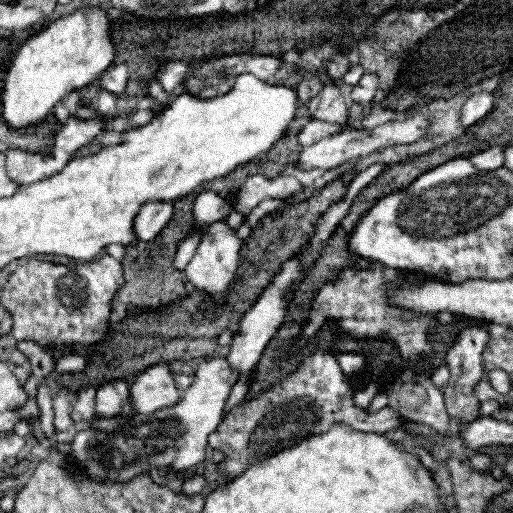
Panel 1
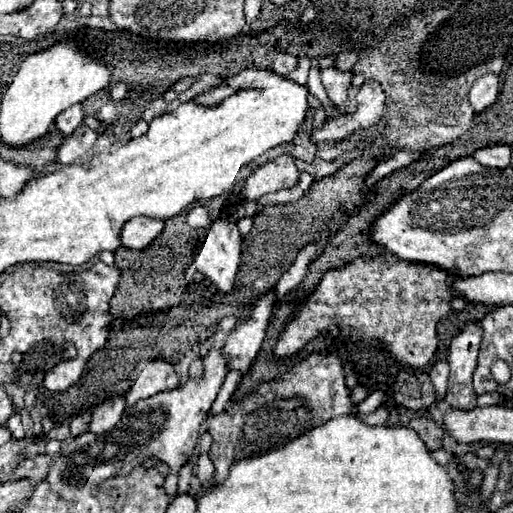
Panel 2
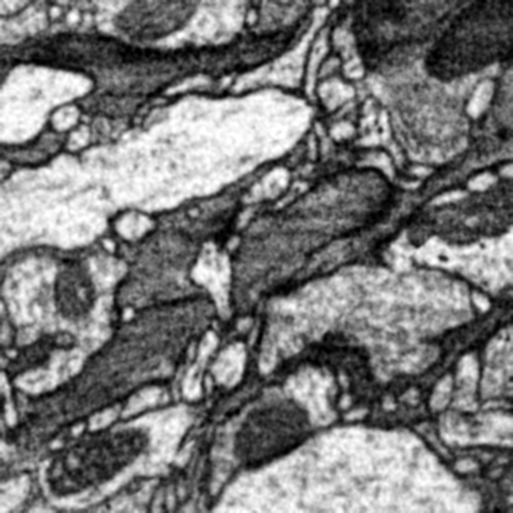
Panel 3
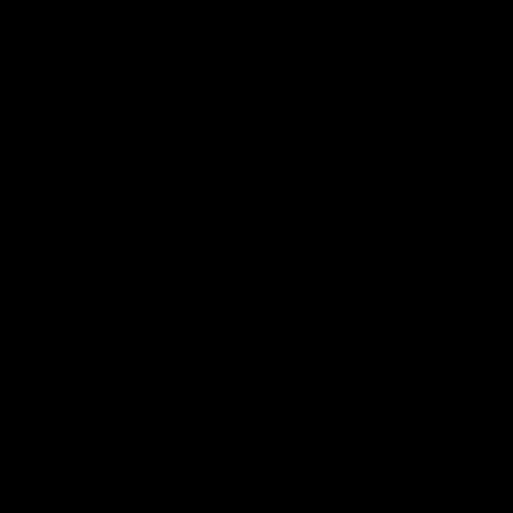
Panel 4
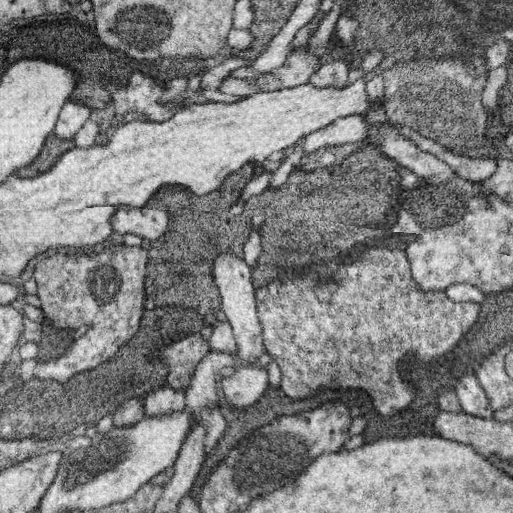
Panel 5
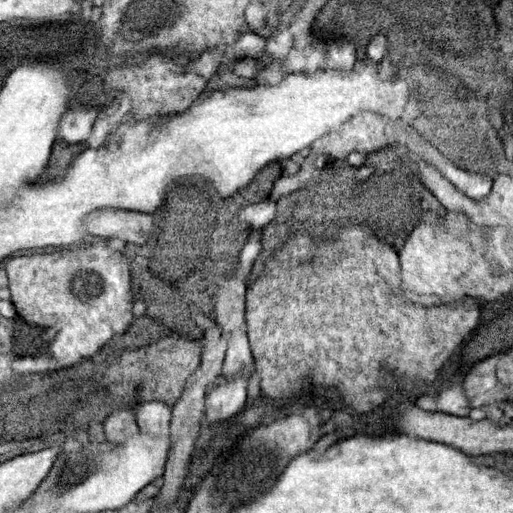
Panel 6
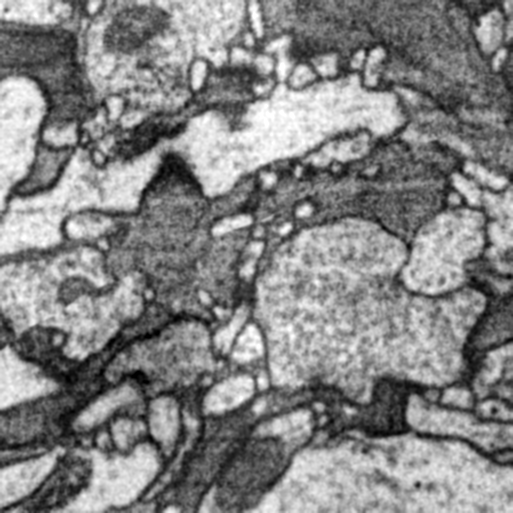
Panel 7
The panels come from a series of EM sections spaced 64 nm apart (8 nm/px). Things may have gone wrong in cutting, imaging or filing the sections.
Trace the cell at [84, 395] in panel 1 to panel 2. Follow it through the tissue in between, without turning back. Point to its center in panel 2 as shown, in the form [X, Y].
[79, 426]

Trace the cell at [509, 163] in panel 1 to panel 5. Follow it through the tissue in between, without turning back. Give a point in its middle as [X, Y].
[508, 182]

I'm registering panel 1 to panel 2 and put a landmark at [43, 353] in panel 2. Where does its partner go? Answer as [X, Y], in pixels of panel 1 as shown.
[46, 339]

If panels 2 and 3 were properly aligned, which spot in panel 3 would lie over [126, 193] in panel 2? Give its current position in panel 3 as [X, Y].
[123, 183]

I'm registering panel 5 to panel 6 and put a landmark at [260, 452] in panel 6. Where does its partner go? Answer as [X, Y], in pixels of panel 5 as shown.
[279, 450]

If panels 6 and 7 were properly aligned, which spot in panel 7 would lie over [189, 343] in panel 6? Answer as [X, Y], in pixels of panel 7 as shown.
[199, 328]

